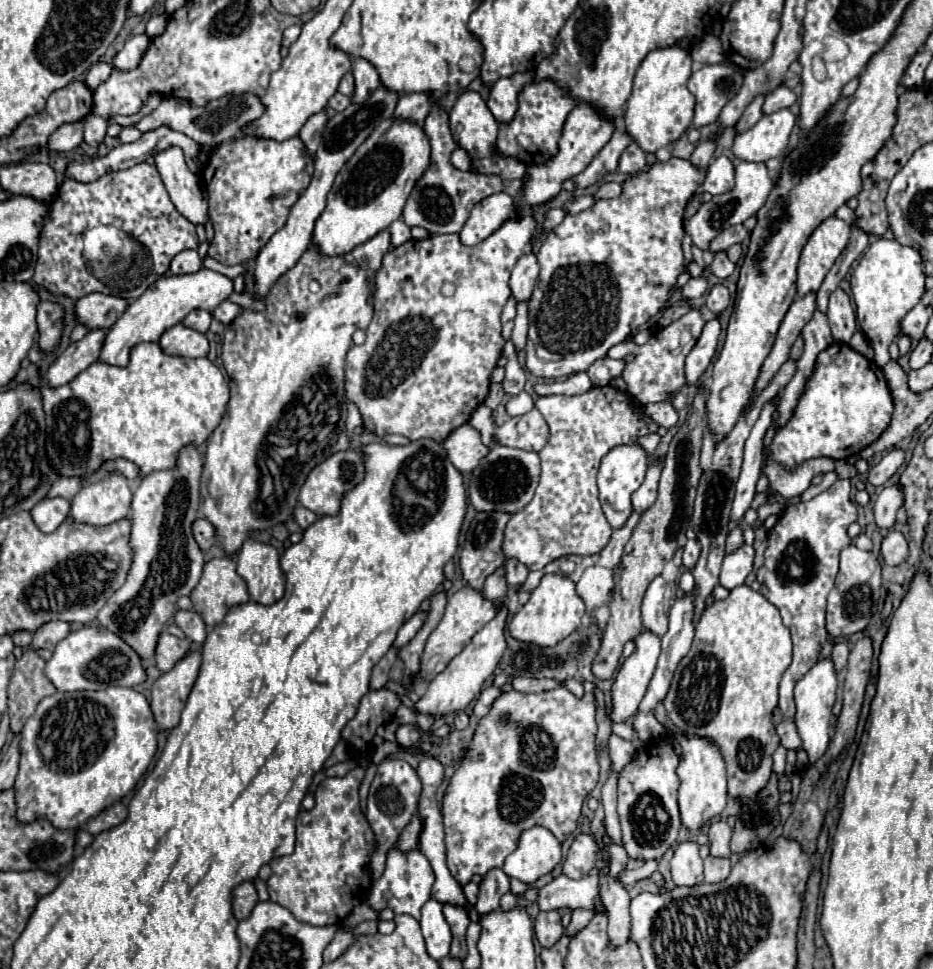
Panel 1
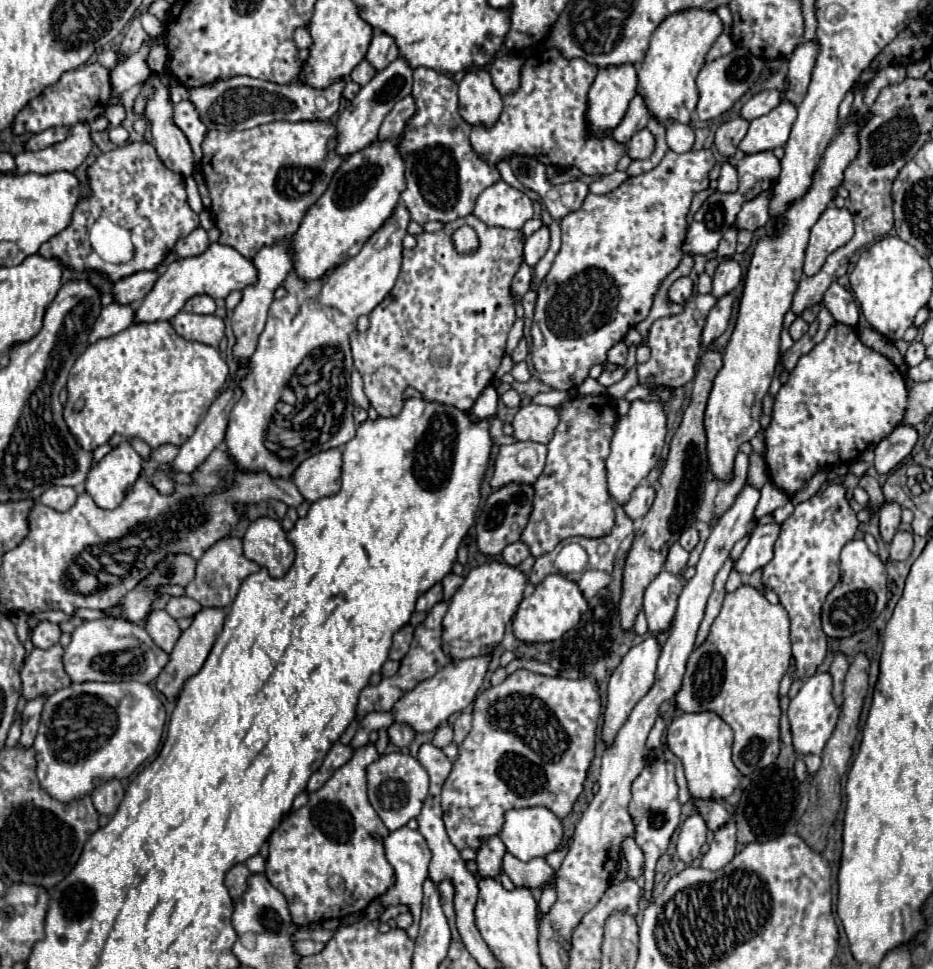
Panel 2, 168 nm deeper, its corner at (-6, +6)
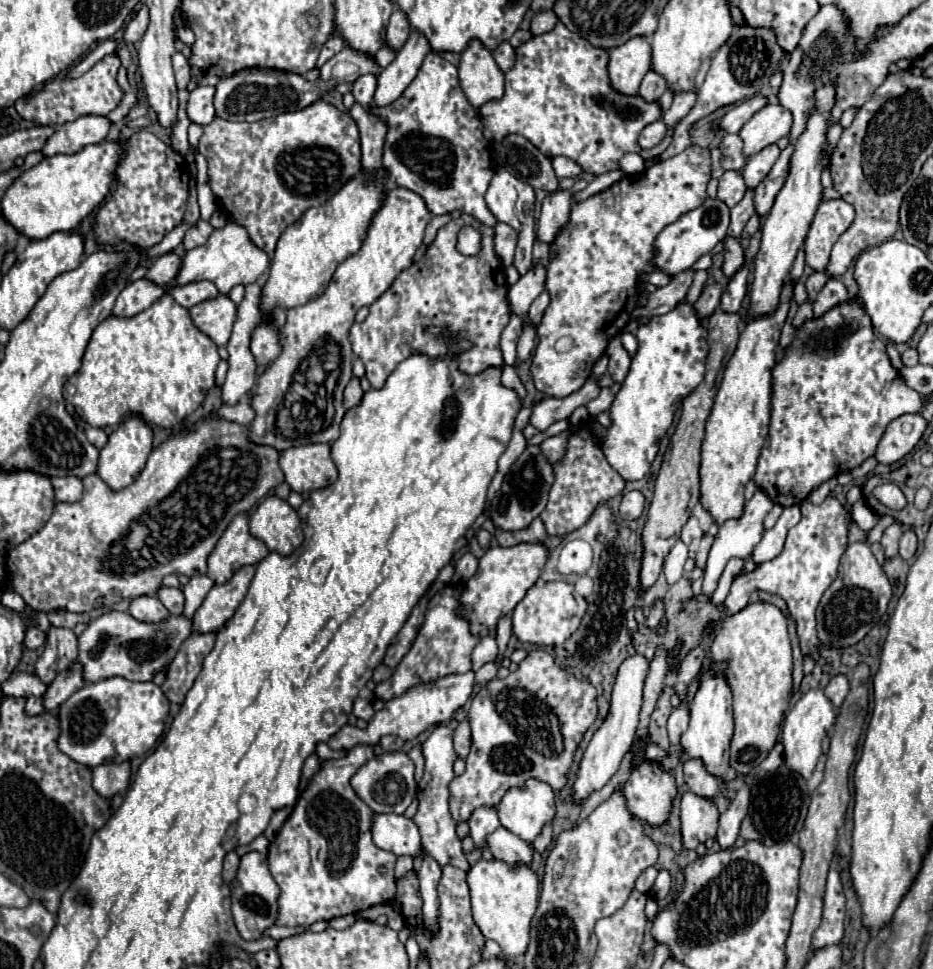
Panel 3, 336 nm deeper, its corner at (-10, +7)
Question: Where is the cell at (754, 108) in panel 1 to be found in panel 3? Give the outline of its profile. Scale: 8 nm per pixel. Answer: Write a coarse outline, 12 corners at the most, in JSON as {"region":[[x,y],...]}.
{"region":[[725,134],[719,144],[721,166],[741,170],[745,166],[743,140]]}

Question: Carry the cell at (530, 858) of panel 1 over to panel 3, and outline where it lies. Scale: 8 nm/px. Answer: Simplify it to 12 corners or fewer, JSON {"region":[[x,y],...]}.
{"region":[[545,782],[509,790],[497,808],[501,826],[533,842],[555,818]]}

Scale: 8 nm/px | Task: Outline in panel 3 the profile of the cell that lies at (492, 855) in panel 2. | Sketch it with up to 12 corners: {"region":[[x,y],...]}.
{"region":[[475,810],[469,818],[475,848],[487,848],[487,836],[501,824],[497,810]]}

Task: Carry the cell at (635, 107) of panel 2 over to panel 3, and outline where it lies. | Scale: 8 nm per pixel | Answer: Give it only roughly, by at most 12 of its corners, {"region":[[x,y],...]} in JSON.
{"region":[[649,70],[639,86],[645,102],[657,102],[667,84]]}

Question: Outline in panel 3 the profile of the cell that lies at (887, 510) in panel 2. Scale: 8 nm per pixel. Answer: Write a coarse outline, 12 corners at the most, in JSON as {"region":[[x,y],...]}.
{"region":[[891,524],[881,538],[887,556],[897,556],[903,530]]}

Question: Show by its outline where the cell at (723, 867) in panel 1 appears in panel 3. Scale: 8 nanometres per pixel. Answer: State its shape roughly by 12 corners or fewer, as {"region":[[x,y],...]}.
{"region":[[743,786],[719,818],[717,842],[731,848],[749,806],[749,786]]}

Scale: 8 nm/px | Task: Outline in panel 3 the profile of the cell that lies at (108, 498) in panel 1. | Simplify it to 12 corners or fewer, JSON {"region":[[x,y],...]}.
{"region":[[127,416],[101,450],[97,474],[129,486],[153,446],[151,426]]}

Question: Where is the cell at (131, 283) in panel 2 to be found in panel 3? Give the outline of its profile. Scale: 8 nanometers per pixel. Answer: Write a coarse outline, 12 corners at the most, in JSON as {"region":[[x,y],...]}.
{"region":[[163,254],[147,268],[145,280],[165,286],[175,278],[181,258]]}

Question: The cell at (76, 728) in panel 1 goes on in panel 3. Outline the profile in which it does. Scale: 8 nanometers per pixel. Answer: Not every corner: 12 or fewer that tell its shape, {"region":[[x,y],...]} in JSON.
{"region":[[153,682],[83,684],[57,746],[95,768],[147,754],[169,700]]}

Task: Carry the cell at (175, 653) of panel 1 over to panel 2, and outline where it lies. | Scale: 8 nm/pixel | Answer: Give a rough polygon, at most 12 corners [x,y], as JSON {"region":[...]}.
{"region":[[163,609],[149,611],[143,627],[167,653],[181,635]]}

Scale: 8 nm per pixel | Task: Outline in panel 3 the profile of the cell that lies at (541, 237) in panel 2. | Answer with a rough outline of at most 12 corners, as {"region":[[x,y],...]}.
{"region":[[571,192],[547,194],[537,240],[551,244],[571,208]]}

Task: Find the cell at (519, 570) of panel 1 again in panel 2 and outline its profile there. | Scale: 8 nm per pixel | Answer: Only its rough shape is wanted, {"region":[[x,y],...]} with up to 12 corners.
{"region":[[523,541],[509,543],[503,559],[521,565],[531,553]]}

